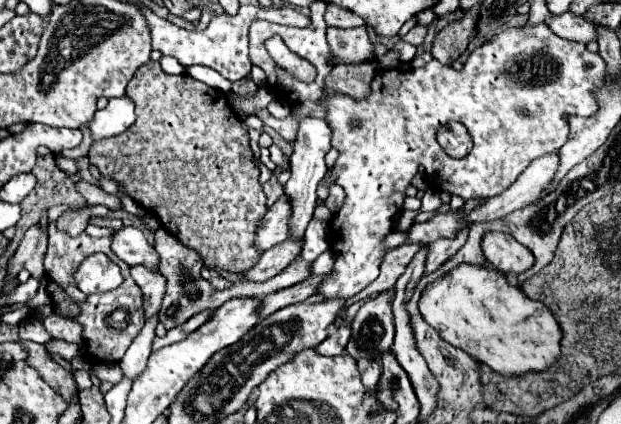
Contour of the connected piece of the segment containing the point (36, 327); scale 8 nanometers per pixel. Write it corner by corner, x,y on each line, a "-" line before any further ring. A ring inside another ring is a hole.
36,319
26,320
20,324
19,336
23,340
30,340
42,345
53,339
44,328
42,322

